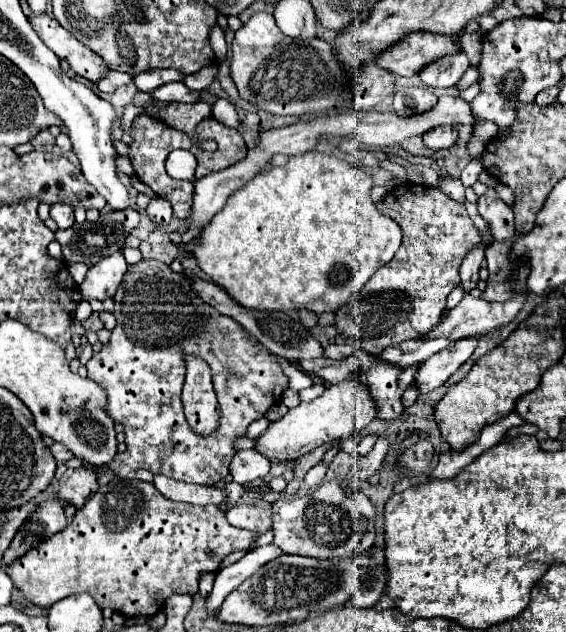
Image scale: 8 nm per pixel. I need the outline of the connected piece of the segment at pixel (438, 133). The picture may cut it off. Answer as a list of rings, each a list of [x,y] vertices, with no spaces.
[[[437,126],[437,128],[431,128],[431,132],[425,132],[423,142],[431,150],[451,148],[457,142],[457,128],[453,128],[453,126]]]

